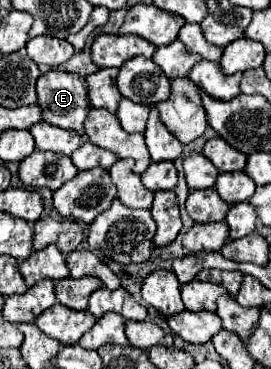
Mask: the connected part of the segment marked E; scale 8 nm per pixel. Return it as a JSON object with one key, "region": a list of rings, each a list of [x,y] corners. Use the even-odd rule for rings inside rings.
{"region":[[[51,69],[37,79],[37,95],[37,103],[43,107],[43,121],[85,135],[83,121],[91,103],[83,77]]]}

